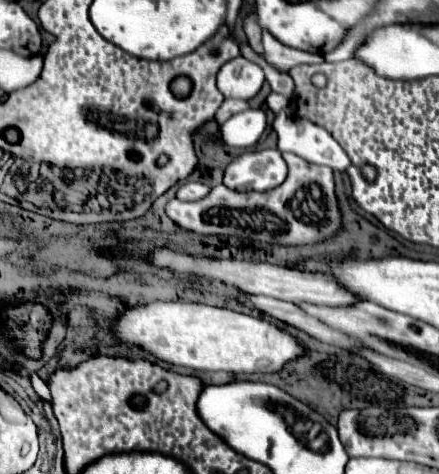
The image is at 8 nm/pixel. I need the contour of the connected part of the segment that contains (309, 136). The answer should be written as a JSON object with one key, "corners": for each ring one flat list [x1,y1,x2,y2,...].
{"corners":[[289,107,277,115,275,129,279,135,279,151,291,151,309,163,327,165,335,171,345,171,351,165,347,153,327,129,295,117]]}

